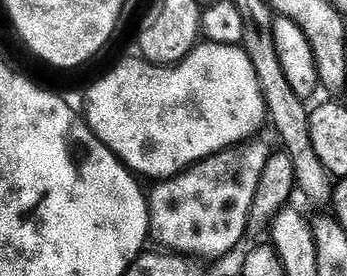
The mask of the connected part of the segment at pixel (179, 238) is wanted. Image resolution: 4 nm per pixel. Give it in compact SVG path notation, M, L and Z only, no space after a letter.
M253 141L212 154L174 178L158 181L154 185L157 187L148 191L149 228L165 245L162 247L190 256L217 258L240 244L249 226L249 213L254 213L256 188L271 153L267 143Z

